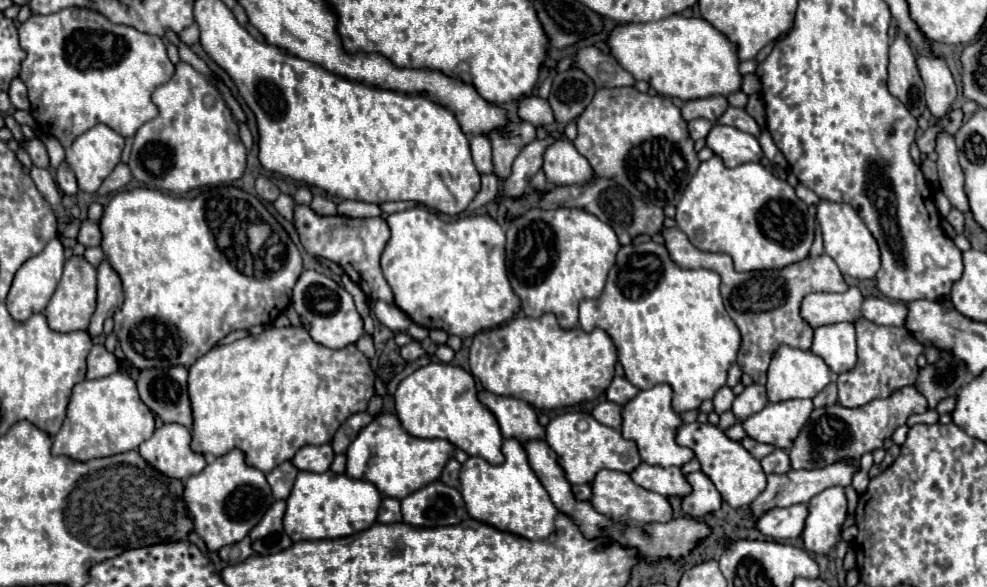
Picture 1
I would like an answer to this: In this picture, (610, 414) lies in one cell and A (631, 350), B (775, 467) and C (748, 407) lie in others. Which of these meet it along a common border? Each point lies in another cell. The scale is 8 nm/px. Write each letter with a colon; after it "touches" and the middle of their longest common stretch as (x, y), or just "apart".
A: apart
B: apart
C: apart

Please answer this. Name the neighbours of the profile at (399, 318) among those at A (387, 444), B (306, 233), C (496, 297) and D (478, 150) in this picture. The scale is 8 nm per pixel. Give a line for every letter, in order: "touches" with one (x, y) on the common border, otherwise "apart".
A: apart
B: touches (383, 301)
C: touches (402, 311)
D: apart

